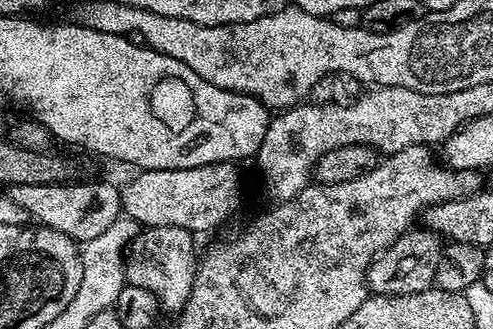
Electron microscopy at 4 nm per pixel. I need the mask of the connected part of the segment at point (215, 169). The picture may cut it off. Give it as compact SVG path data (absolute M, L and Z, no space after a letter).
M217 162L215 166L201 166L200 168L184 168L183 170L143 170L135 173L135 178L131 180L127 186L121 187L122 192L122 214L130 217L132 221L139 222L139 227L147 226L175 226L176 228L184 228L195 236L201 236L205 230L214 230L217 226L222 226L238 209L242 206L242 178L238 175L239 167L229 162Z

